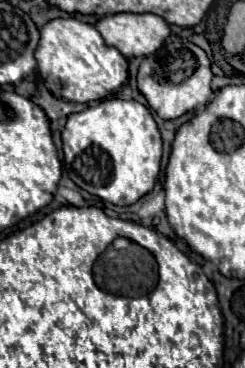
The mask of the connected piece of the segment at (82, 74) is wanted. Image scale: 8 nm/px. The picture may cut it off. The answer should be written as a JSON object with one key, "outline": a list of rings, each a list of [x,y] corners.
{"outline":[[[56,18],[40,28],[36,62],[46,88],[54,96],[70,102],[92,102],[104,98],[118,92],[128,80],[128,60],[116,48],[108,48],[94,26],[76,18]]]}

